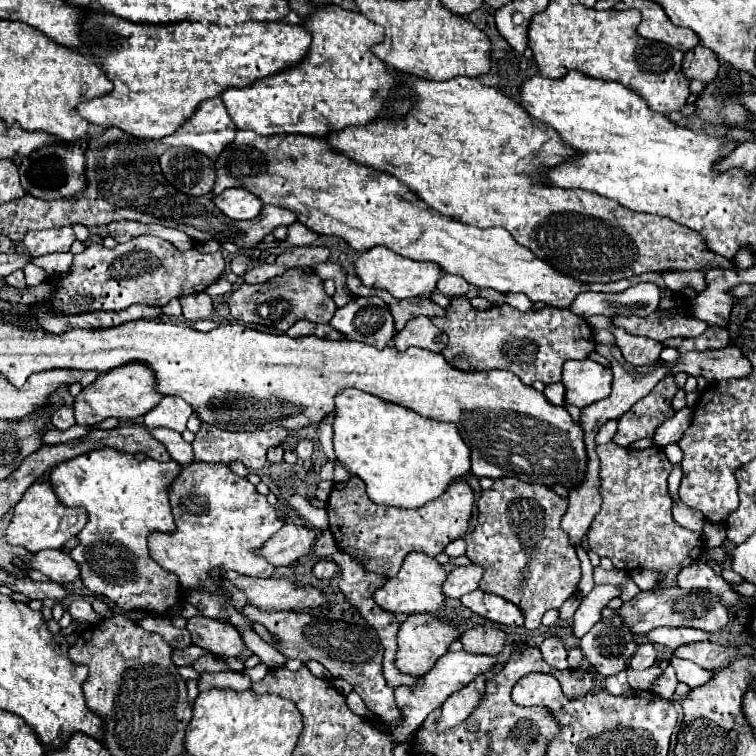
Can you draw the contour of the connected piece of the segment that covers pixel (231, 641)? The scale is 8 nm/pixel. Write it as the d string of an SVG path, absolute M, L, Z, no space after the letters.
M192 617L188 619L188 631L192 633L192 643L208 649L216 657L240 657L248 647L242 635L230 625L220 623L210 617Z

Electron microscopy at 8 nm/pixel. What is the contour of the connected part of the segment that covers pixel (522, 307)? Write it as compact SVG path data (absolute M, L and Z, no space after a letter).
M508 293L508 295L506 295L506 303L508 303L510 307L518 309L518 311L530 311L532 305L534 305L534 303L532 303L526 295L522 295L522 293Z

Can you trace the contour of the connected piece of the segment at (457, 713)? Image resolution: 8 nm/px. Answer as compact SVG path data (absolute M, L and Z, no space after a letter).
M478 675L478 679L472 679L472 683L468 683L468 687L454 691L454 695L450 695L446 703L442 703L438 717L438 731L446 731L462 723L472 713L472 709L478 705L484 693L484 681L486 677Z

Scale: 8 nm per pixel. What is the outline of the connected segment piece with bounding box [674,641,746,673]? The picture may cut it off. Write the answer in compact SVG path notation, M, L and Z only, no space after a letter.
M704 641L704 643L692 643L692 645L678 647L674 651L674 655L682 657L682 659L690 659L706 671L718 673L728 663L728 659L746 655L746 645L728 647L728 645L718 645L718 643Z

